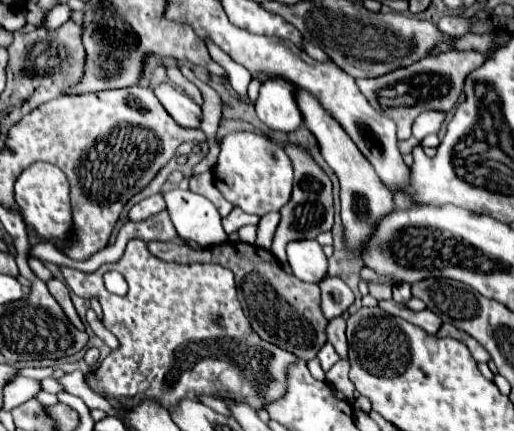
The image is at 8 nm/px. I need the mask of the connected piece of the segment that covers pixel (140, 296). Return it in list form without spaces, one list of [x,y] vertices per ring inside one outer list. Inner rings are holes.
[[[131,239],[131,241],[127,243],[127,249],[125,249],[125,253],[123,253],[123,257],[121,257],[119,261],[115,261],[115,263],[105,263],[105,265],[101,265],[95,273],[81,273],[81,271],[69,269],[69,267],[61,267],[61,273],[63,273],[63,277],[65,277],[65,283],[67,283],[77,295],[81,295],[81,297],[93,297],[93,295],[97,295],[97,297],[99,297],[101,307],[103,307],[103,323],[107,325],[107,329],[109,329],[109,331],[119,339],[119,343],[121,343],[119,349],[111,351],[111,353],[101,361],[101,365],[99,365],[97,369],[85,373],[87,385],[89,385],[97,395],[101,395],[101,397],[105,397],[105,399],[119,401],[121,407],[125,407],[125,409],[135,409],[135,407],[137,407],[139,403],[143,403],[143,401],[157,401],[157,403],[161,403],[165,409],[173,409],[173,407],[177,407],[183,399],[199,401],[201,395],[209,395],[209,397],[215,397],[215,399],[225,397],[225,399],[231,399],[231,401],[245,401],[249,407],[253,407],[253,409],[257,409],[257,411],[259,411],[259,409],[265,409],[269,403],[273,403],[273,401],[277,401],[279,397],[285,395],[285,391],[287,391],[287,373],[289,373],[289,367],[291,367],[293,363],[297,363],[297,357],[295,357],[293,353],[289,353],[289,351],[285,351],[285,349],[273,345],[273,343],[263,341],[263,339],[251,329],[251,323],[249,323],[249,319],[245,317],[245,313],[243,313],[243,309],[241,309],[241,303],[239,303],[239,299],[237,299],[235,279],[233,279],[233,273],[229,273],[229,269],[225,269],[225,267],[221,267],[221,265],[199,265],[199,263],[193,263],[193,265],[177,265],[177,263],[157,261],[157,257],[153,257],[153,255],[149,253],[145,241],[141,241],[141,239]],[[105,271],[119,271],[119,273],[125,277],[125,281],[127,281],[127,285],[129,285],[127,295],[123,295],[123,297],[121,297],[121,295],[113,295],[113,293],[109,293],[109,291],[105,289],[105,285],[103,285],[103,273],[105,273]]]

